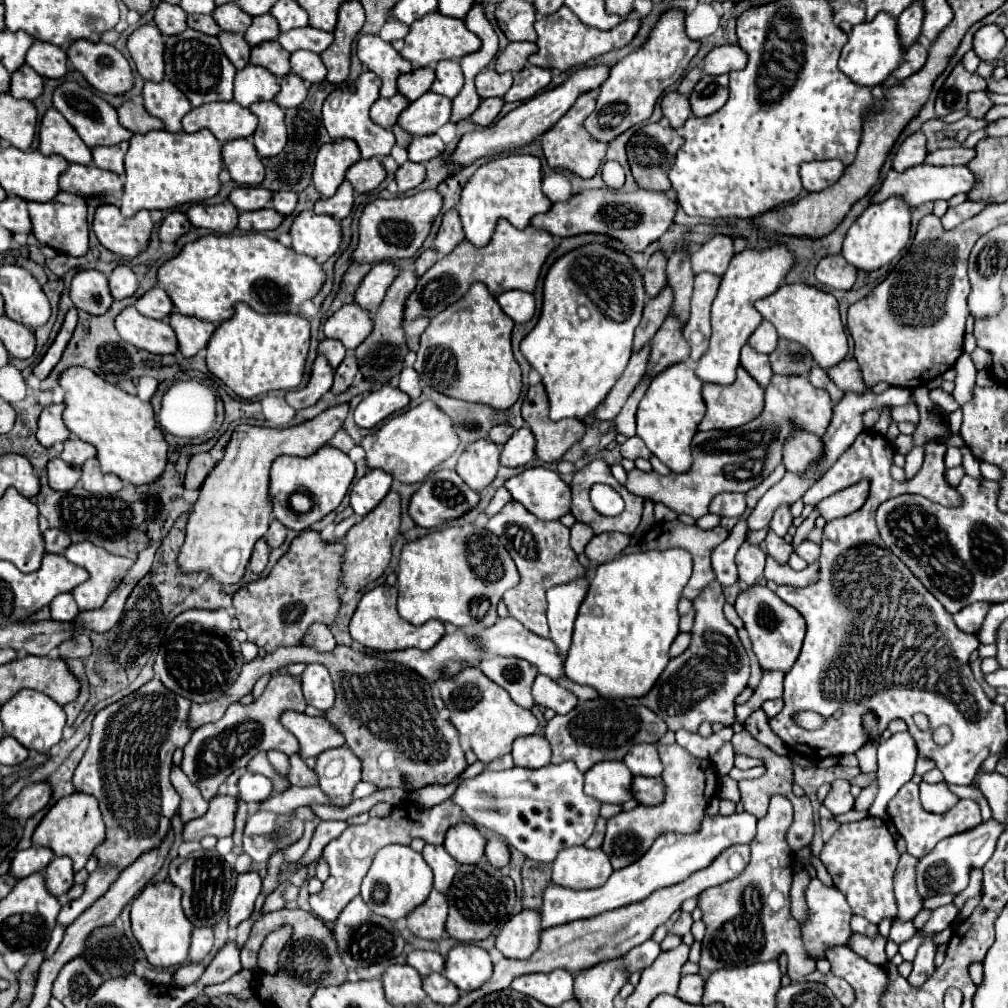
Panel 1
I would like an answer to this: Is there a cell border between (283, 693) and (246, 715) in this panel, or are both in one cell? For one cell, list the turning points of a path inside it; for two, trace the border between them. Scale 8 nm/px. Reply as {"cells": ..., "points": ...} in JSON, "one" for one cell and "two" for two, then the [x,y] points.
{"cells":"one","points":[[266,707]]}

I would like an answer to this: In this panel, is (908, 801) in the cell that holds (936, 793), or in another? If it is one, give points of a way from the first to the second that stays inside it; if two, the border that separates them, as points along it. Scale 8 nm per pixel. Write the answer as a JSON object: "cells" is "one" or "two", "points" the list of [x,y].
{"cells":"two","points":[[919,785],[920,802],[922,808],[928,812],[947,812],[958,803],[959,799]]}

